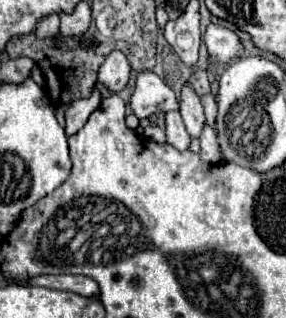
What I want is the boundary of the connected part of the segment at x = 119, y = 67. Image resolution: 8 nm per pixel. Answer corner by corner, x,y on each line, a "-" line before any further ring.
112,51
98,71
98,81
112,93
122,91
130,79
130,63
122,51

